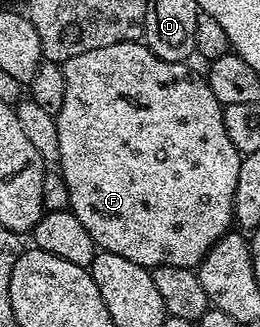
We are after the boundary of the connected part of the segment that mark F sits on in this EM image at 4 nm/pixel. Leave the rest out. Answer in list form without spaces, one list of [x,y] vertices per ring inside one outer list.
[[[122,42],[114,46],[102,46],[98,50],[86,50],[74,58],[70,58],[62,66],[64,77],[66,78],[66,99],[62,102],[62,110],[55,117],[56,125],[58,126],[58,150],[60,151],[58,171],[66,182],[66,190],[70,190],[69,209],[76,215],[78,222],[82,222],[82,226],[86,226],[86,230],[90,230],[90,238],[94,238],[97,249],[109,252],[110,254],[122,254],[122,258],[130,258],[130,262],[134,262],[138,266],[149,270],[158,266],[182,266],[183,268],[195,269],[202,262],[204,255],[210,250],[210,246],[214,246],[214,242],[218,242],[218,238],[226,235],[234,224],[232,207],[234,206],[234,190],[238,186],[238,170],[240,169],[242,153],[234,146],[234,142],[230,142],[230,134],[226,134],[223,107],[218,102],[218,98],[214,98],[207,79],[200,78],[200,80],[195,80],[194,77],[188,76],[188,66],[184,62],[175,64],[174,62],[166,62],[162,58],[158,58],[148,48],[147,44],[143,42]]]

